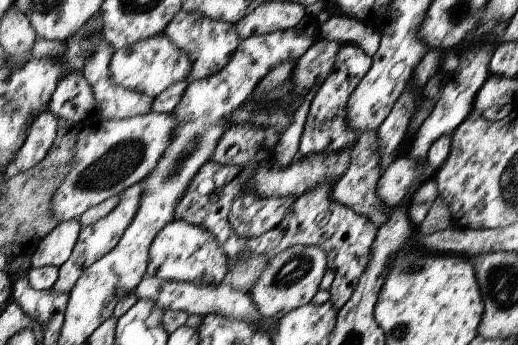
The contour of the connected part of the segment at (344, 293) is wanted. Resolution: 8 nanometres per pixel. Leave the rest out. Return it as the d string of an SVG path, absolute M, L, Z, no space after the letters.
M316 185L306 191L302 197L290 205L286 217L274 229L260 237L248 238L244 247L246 255L266 255L274 257L290 246L318 246L327 253L328 269L334 272L333 282L329 287L330 303L338 311L350 299L362 273L366 271L370 249L376 239L379 225L372 223L365 215L356 213L351 207L340 205L330 199L333 185Z

